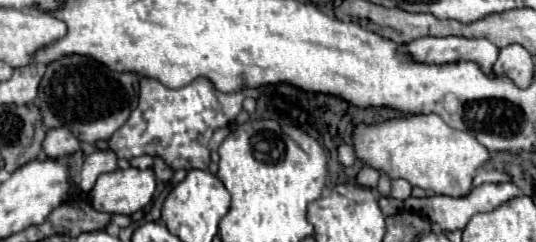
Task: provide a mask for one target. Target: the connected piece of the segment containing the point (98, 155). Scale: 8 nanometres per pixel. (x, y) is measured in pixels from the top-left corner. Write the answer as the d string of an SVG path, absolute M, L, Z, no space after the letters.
M94 150L90 156L86 156L86 160L82 164L78 186L84 192L88 192L100 174L114 172L116 168L118 168L116 166L116 154L112 150Z

